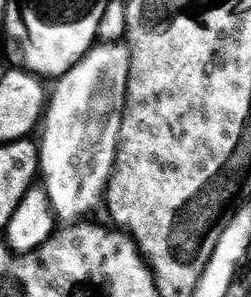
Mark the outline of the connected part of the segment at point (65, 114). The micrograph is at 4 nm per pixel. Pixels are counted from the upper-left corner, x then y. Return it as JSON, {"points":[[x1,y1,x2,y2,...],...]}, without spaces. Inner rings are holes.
{"points":[[123,43,96,44,82,61,54,82,41,125,43,141,38,146,41,181,60,222,78,222,98,205,100,208,115,171,130,82,131,50]]}

